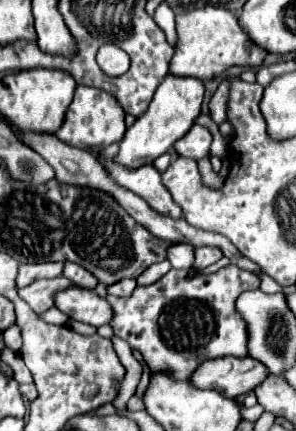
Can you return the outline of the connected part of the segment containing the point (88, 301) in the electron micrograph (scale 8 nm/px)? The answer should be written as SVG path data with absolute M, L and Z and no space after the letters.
M70 286L66 290L60 290L58 294L54 294L54 306L68 318L92 324L96 328L108 324L112 318L108 302L88 288Z

